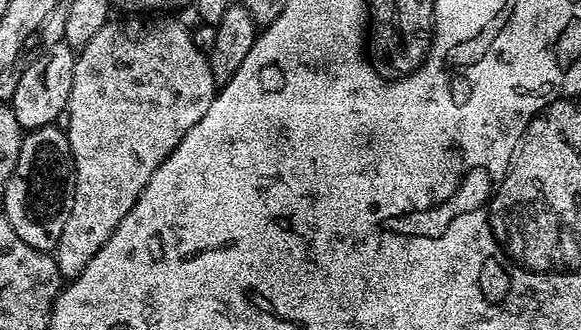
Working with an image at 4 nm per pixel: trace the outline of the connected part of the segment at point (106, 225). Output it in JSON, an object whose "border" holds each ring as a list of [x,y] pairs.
{"border":[[[122,16],[119,18],[122,18],[119,22],[117,20],[106,22],[104,28],[100,28],[100,32],[96,32],[96,36],[92,36],[92,40],[88,40],[88,44],[77,51],[74,59],[72,92],[68,96],[64,115],[64,129],[68,136],[70,151],[74,157],[74,199],[72,200],[72,208],[68,212],[68,220],[64,220],[64,232],[60,232],[60,240],[54,245],[52,251],[58,271],[66,280],[80,276],[80,272],[84,272],[88,260],[92,260],[92,256],[96,256],[96,252],[100,252],[103,244],[110,239],[112,232],[116,232],[120,220],[124,220],[124,216],[128,216],[128,212],[132,212],[136,200],[144,192],[148,180],[152,180],[156,168],[160,168],[160,164],[164,164],[164,160],[176,148],[176,144],[180,144],[180,140],[184,140],[184,136],[188,136],[188,128],[195,126],[199,122],[200,116],[204,116],[204,112],[208,112],[216,93],[209,57],[202,54],[200,48],[196,48],[193,33],[189,29],[185,30],[174,19],[177,17]]]}

